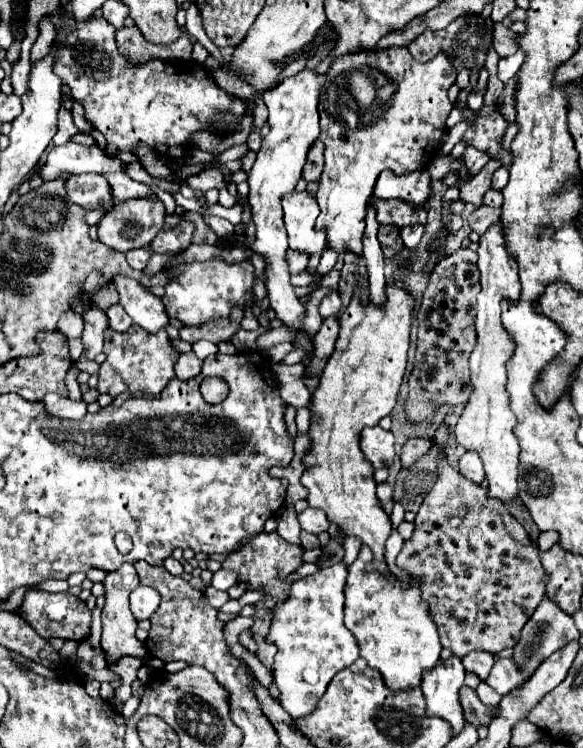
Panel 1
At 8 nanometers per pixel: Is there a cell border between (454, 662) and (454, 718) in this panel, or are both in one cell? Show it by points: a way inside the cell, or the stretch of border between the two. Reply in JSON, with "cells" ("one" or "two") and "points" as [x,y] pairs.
{"cells":"one","points":[[456,673],[454,707]]}

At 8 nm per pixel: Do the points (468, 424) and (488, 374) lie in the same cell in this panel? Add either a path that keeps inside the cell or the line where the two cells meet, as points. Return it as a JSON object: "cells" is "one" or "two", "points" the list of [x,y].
{"cells":"one","points":[[483,399]]}

